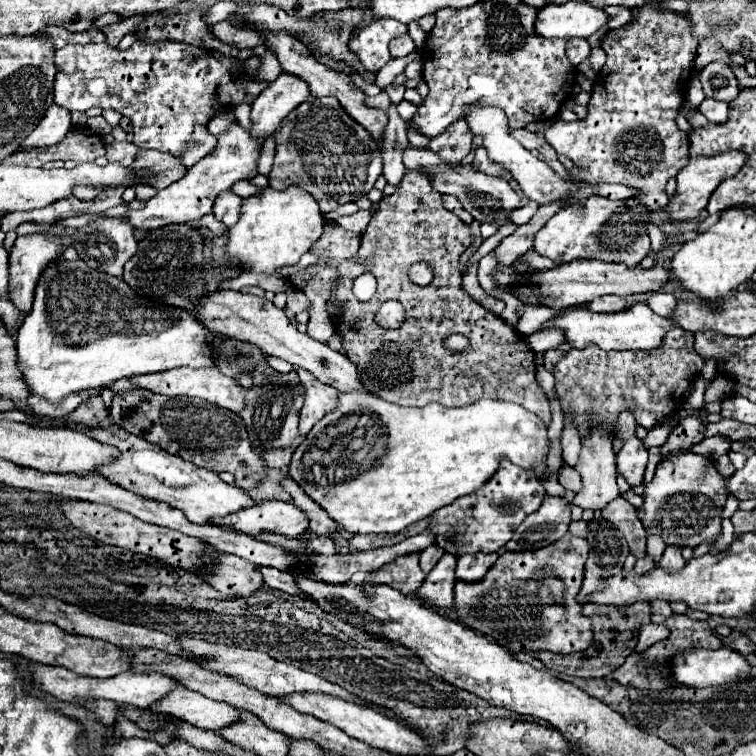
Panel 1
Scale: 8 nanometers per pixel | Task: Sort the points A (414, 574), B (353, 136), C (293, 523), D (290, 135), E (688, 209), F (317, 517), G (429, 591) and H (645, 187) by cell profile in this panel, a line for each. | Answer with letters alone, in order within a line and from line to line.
A
B D
C
E
F
G
H

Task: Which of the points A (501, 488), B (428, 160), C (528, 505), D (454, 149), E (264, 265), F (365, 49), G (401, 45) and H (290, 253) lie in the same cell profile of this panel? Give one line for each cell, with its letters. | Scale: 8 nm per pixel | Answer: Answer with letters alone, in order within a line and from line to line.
A C
B
D
E H
F
G

